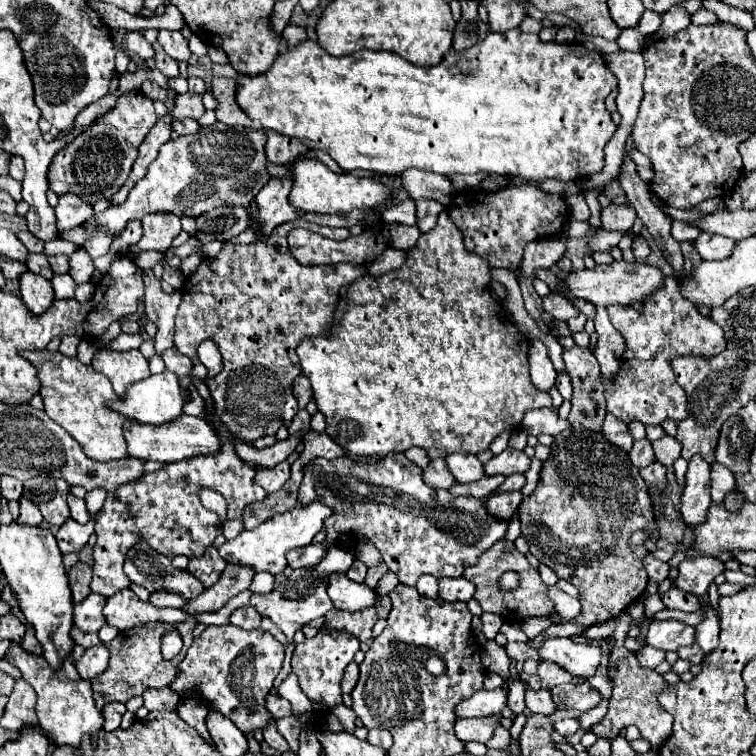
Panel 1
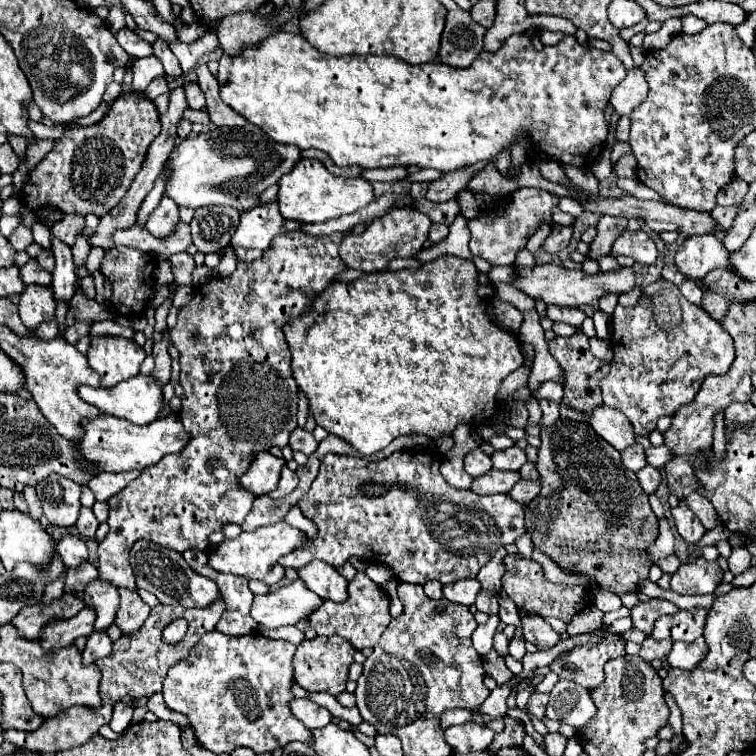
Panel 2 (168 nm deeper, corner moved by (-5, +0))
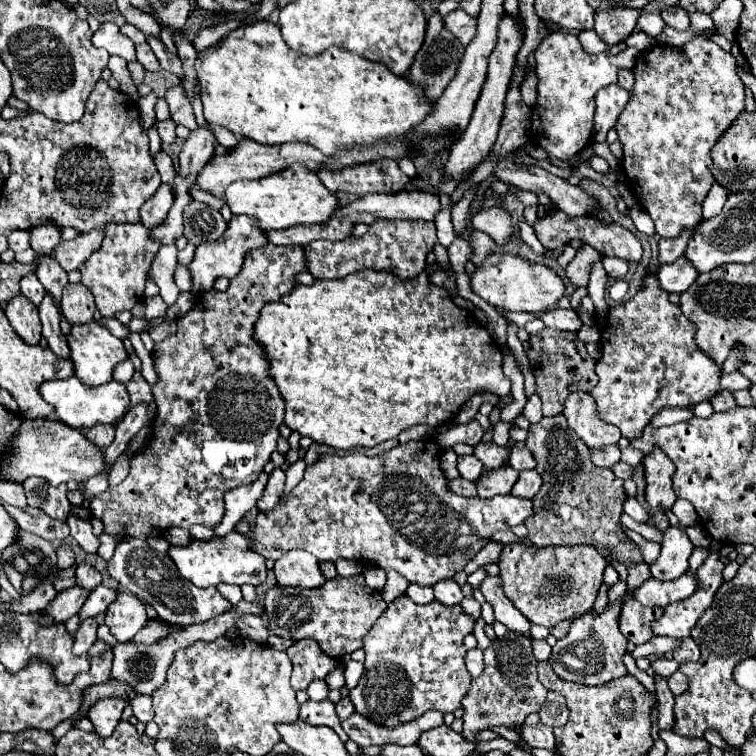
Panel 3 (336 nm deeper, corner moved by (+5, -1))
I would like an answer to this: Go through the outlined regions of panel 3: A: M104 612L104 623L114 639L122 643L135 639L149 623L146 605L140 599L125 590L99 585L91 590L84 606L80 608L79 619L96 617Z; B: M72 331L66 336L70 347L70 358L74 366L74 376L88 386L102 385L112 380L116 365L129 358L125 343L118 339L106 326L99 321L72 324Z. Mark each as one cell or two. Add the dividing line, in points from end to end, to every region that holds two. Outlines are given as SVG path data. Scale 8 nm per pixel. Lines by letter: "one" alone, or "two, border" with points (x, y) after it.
A: two, border (119, 590), (115, 600), (104, 611)
B: one

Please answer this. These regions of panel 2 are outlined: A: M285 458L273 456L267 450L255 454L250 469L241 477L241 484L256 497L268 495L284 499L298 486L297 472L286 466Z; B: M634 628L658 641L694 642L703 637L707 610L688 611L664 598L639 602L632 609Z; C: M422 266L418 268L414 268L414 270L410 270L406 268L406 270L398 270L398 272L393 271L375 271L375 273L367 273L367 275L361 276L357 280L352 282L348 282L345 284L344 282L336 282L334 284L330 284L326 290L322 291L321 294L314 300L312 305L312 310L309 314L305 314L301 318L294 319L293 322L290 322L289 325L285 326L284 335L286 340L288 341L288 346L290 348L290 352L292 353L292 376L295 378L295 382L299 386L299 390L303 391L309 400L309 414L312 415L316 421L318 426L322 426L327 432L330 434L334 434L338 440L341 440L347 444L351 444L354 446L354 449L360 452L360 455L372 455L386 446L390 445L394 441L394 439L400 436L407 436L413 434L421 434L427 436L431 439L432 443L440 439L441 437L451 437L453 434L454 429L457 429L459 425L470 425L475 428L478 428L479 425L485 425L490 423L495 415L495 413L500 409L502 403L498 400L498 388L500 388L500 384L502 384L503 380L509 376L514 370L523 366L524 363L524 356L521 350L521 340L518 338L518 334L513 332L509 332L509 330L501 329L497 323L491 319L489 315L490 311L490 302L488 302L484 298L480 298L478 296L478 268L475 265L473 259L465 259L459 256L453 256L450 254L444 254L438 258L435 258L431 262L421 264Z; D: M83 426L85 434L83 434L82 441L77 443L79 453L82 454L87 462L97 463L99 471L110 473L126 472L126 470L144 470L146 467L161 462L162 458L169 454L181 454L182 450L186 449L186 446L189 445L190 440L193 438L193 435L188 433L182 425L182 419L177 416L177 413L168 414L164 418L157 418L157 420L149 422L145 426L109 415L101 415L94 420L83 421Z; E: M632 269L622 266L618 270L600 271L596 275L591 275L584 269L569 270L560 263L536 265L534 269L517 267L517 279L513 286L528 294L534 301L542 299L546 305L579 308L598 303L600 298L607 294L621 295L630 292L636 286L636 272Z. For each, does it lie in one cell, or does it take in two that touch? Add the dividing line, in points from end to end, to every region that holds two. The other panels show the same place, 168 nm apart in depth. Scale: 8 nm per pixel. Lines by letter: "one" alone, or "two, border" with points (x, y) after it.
A: two, border (285, 465), (280, 470), (279, 480), (275, 487), (267, 494)
B: two, border (681, 609), (671, 614), (661, 615), (653, 624), (651, 635)
C: one
D: one
E: one

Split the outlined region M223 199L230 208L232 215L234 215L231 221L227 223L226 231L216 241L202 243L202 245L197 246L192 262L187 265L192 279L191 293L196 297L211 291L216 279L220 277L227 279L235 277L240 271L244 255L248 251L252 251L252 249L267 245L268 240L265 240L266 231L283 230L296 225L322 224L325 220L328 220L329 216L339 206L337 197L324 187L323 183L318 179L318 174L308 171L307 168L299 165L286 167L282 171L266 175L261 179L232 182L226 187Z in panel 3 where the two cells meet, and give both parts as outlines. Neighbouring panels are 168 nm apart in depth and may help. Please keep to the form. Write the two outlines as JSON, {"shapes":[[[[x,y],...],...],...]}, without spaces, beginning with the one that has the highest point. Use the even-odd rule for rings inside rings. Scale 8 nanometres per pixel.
{"shapes":[[[[292,165],[261,179],[239,180],[226,187],[223,199],[232,215],[253,218],[257,230],[283,230],[296,225],[322,224],[339,206],[337,197],[324,187],[318,174]]],[[[244,215],[232,216],[231,221],[227,223],[226,231],[223,232],[219,239],[197,246],[192,262],[187,265],[192,279],[191,293],[196,297],[200,296],[200,294],[212,290],[216,279],[220,277],[227,279],[235,277],[240,271],[244,255],[248,251],[252,251],[252,249],[267,245],[267,243],[265,231],[257,230],[253,218],[248,218],[248,216]]]]}

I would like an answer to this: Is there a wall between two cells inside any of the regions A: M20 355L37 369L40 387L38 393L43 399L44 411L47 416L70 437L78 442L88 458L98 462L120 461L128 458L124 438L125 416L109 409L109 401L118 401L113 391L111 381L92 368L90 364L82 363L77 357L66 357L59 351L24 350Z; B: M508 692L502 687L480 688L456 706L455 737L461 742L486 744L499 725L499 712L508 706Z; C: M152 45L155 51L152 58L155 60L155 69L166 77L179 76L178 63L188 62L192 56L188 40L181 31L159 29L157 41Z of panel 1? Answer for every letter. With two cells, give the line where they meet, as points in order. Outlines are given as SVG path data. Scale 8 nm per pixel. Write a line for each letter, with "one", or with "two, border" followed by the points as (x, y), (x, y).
A: one
B: two, border (498, 716), (493, 714), (456, 719)
C: two, border (156, 42), (166, 53), (177, 63)

